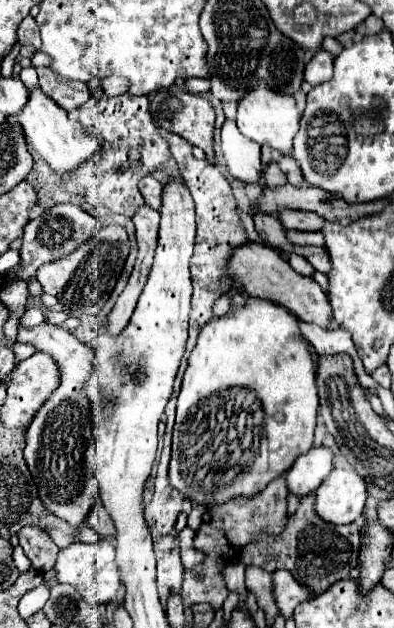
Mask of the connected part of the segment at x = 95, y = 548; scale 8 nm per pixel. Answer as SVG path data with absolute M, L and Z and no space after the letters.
M99 539L97 543L73 541L71 545L59 551L53 567L57 571L57 581L73 585L87 603L101 607L117 599L121 577L119 577L119 567L115 563L115 547L107 539Z

